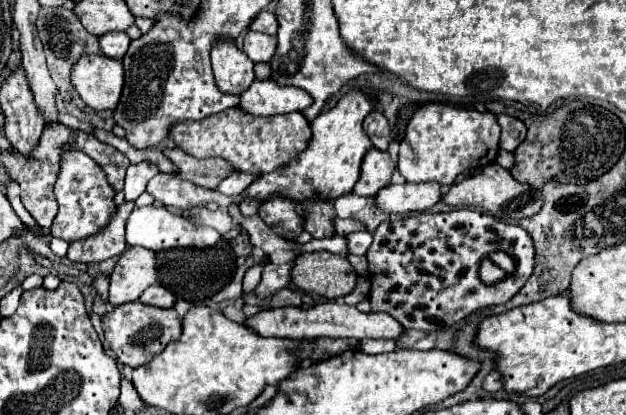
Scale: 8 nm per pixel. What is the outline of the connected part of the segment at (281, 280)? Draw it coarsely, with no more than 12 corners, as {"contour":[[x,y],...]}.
{"contour":[[293,263],[265,265],[257,295],[267,299],[291,283]]}

